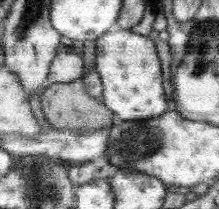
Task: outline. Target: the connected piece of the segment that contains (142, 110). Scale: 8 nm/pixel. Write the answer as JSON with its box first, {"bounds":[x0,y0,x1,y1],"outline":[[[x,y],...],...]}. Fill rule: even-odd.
{"bounds":[95,29,167,121],"outline":[[[122,29],[116,33],[107,32],[95,41],[96,72],[98,73],[102,86],[102,103],[113,111],[117,121],[133,121],[137,119],[157,118],[158,115],[166,113],[167,100],[163,87],[163,76],[161,61],[154,42],[149,37],[138,35],[130,30]]]}

